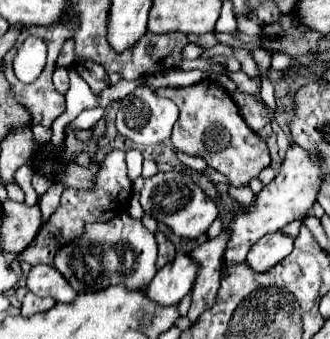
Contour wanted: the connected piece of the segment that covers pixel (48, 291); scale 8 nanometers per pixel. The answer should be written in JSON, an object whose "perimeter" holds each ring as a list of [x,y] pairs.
{"perimeter":[[[36,265],[30,269],[26,279],[28,289],[38,297],[52,297],[62,303],[72,303],[76,297],[76,291],[66,283],[60,271],[56,271],[52,265]]]}

